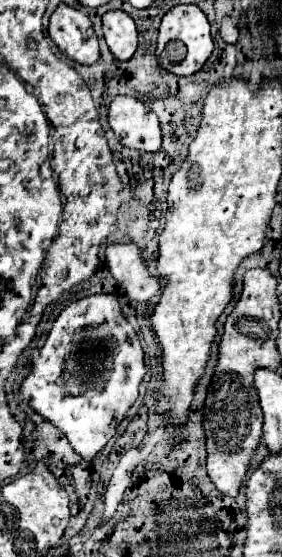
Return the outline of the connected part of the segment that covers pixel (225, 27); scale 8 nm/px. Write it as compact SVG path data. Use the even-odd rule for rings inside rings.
M223 18L219 34L221 34L221 38L223 38L227 44L235 44L237 38L239 38L239 30L237 30L235 20L233 20L233 18Z

